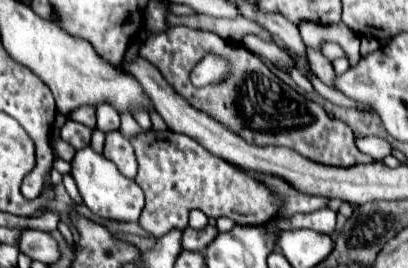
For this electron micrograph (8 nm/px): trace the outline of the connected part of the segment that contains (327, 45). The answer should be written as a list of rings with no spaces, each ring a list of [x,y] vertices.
[[[324,42],[322,48],[320,48],[320,52],[322,52],[328,60],[336,60],[336,58],[344,58],[344,56],[346,56],[344,50],[342,50],[338,44],[334,44],[334,42]]]

